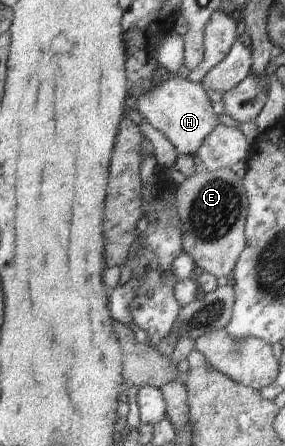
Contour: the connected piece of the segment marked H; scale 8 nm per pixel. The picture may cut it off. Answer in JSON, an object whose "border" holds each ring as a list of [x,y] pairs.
{"border":[[[178,74],[153,89],[139,90],[136,96],[137,110],[147,122],[170,140],[179,155],[196,155],[207,136],[221,124],[205,88],[200,83],[189,81],[183,74]]]}

